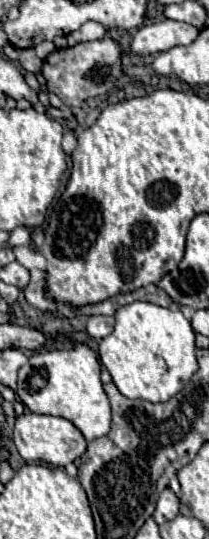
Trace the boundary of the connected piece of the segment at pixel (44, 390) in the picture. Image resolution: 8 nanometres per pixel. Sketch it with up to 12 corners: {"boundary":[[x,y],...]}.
{"boundary":[[84,343],[34,353],[16,393],[32,413],[110,431],[100,363]]}

